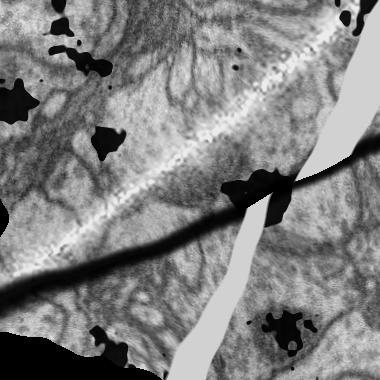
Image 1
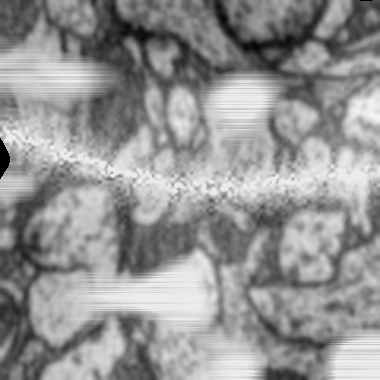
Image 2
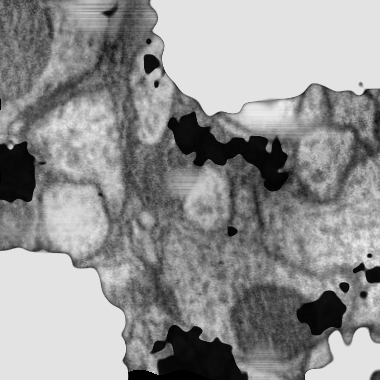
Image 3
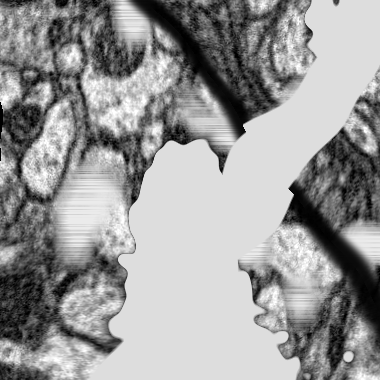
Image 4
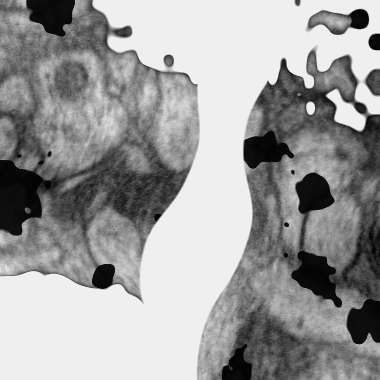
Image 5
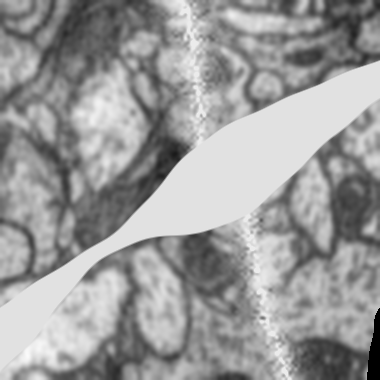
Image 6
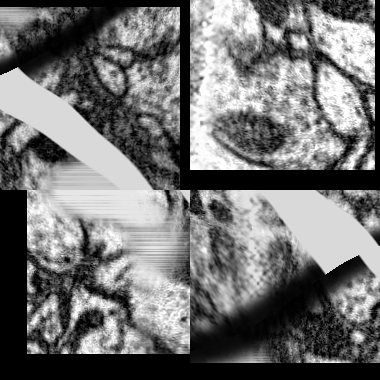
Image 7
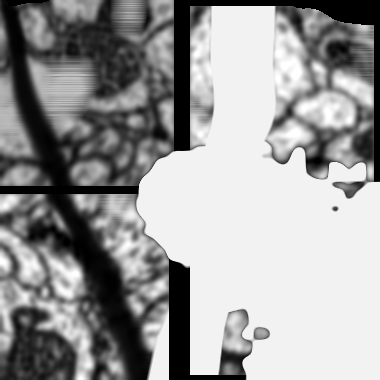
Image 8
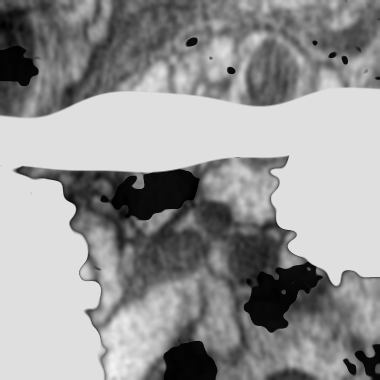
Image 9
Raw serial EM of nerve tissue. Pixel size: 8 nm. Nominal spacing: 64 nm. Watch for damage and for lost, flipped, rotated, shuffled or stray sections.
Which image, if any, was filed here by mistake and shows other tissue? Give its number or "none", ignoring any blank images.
8

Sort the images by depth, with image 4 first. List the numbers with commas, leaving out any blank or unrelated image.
4, 7, 1, 9, 6, 5, 2, 3

